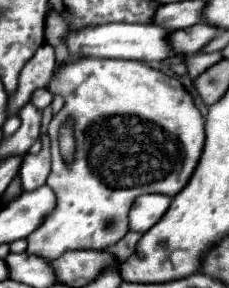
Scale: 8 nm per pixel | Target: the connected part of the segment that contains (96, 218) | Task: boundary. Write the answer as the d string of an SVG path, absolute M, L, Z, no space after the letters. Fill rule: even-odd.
M76 58L76 60L68 60L68 62L60 64L60 66L56 66L56 70L52 74L52 80L48 82L46 88L54 96L62 96L64 98L62 110L52 118L52 122L48 126L48 134L50 134L51 139L51 171L46 184L56 194L56 208L46 216L46 220L40 224L40 228L36 228L28 236L28 248L26 248L26 252L34 254L34 256L40 256L40 258L46 258L46 260L56 260L58 256L62 256L68 250L104 250L104 248L116 244L128 232L128 210L130 210L132 202L136 200L136 196L148 194L148 192L176 196L186 186L186 182L190 180L190 176L192 176L192 172L194 172L194 168L198 164L198 158L202 154L202 146L204 146L204 118L202 118L200 110L194 106L192 96L186 92L186 88L180 84L178 78L168 76L168 74L164 74L160 70L154 70L148 64L138 62L138 60L106 60L106 58ZM66 120L70 120L72 126L74 126L76 152L74 152L72 162L64 162L62 152L60 152L60 144L58 144L58 140L60 140L60 128L62 128L62 124Z

